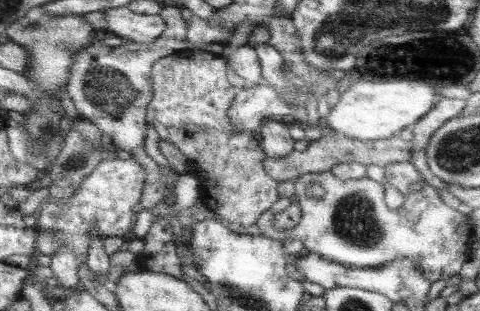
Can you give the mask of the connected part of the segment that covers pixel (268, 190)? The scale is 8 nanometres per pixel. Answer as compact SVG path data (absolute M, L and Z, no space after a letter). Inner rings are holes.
M194 47L189 48L189 58L185 58L181 51L173 56L159 58L149 71L152 95L146 104L144 118L147 124L153 126L159 140L175 146L185 156L187 166L193 167L199 181L199 200L206 208L237 228L247 228L256 224L258 216L277 200L278 182L265 173L263 159L266 157L259 141L253 139L251 131L237 131L229 125L226 118L227 108L239 89L227 82L227 68L226 62L220 56Z

